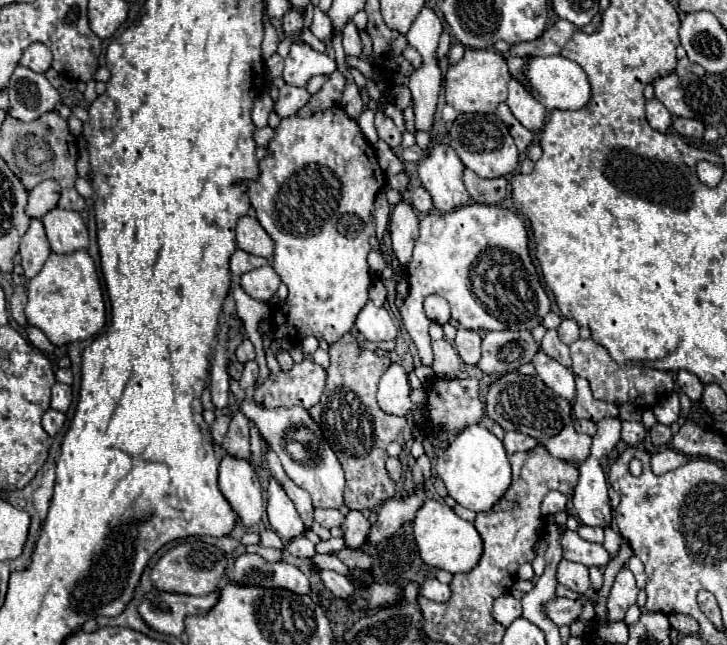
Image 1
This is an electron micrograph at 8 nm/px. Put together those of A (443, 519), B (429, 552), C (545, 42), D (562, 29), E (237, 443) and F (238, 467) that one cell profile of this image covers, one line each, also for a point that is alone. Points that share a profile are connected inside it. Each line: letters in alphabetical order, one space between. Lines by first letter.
A B
C D
E
F

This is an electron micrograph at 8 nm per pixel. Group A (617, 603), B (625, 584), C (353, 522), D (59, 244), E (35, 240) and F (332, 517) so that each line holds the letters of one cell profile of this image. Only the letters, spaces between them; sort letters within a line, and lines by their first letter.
A B
C
D
E
F

